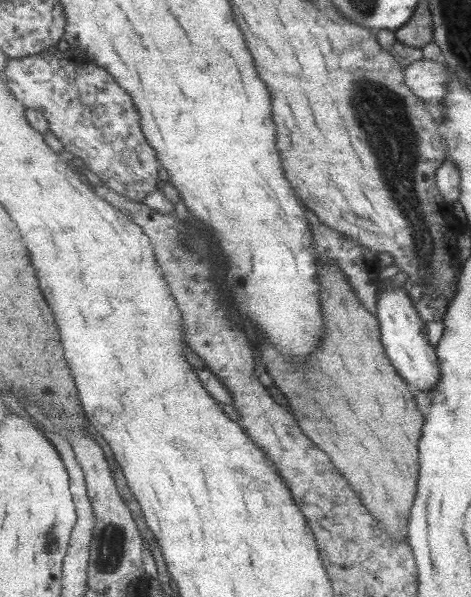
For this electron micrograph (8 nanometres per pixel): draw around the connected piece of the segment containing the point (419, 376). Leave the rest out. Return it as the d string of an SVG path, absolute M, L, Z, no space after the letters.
M387 288L385 291L378 292L381 294L377 295L377 317L388 357L416 392L423 391L431 397L441 383L442 367L436 346L429 343L427 323L417 312L407 289Z

